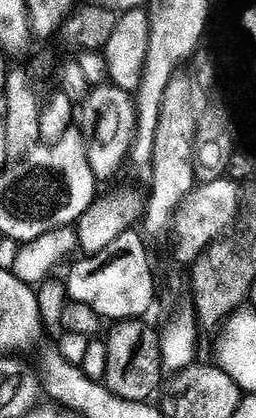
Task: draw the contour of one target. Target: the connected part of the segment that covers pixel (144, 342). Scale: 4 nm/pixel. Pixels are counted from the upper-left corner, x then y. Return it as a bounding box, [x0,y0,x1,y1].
[106,319,164,402]

